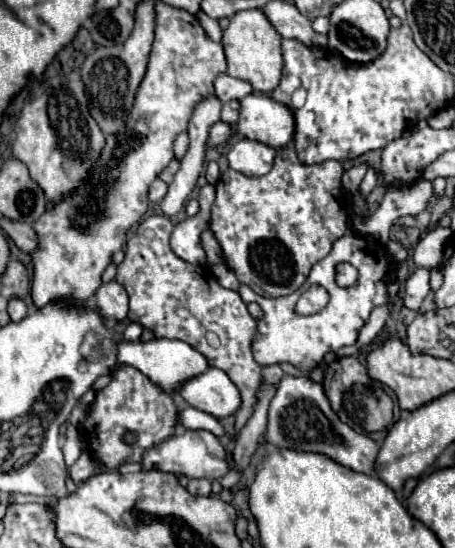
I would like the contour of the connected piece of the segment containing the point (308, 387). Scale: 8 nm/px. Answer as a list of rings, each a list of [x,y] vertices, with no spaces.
[[[282,377],[278,383],[278,391],[270,401],[268,409],[268,429],[264,433],[264,441],[274,447],[322,453],[332,461],[364,473],[372,475],[374,461],[378,455],[378,443],[364,433],[356,433],[352,427],[342,423],[338,415],[332,411],[324,389],[310,381],[310,377]]]

